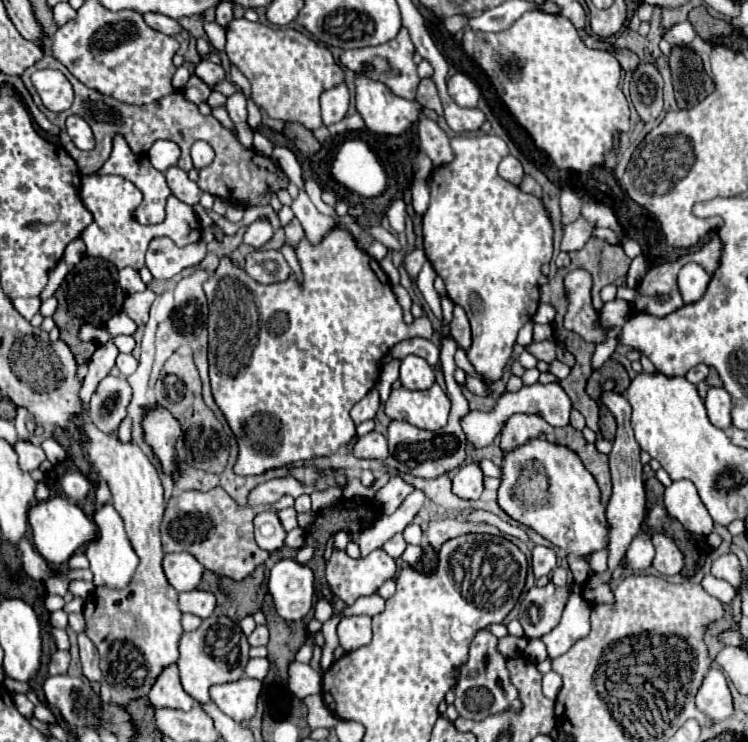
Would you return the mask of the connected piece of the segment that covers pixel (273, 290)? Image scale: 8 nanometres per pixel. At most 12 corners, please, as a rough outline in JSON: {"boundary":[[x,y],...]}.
{"boundary":[[334,227],[304,273],[204,283],[236,475],[334,455],[382,357],[432,339]]}

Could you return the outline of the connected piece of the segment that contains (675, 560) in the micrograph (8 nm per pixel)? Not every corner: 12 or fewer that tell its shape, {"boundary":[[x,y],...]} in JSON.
{"boundary":[[652,533],[654,567],[664,575],[678,575],[684,555],[676,541]]}

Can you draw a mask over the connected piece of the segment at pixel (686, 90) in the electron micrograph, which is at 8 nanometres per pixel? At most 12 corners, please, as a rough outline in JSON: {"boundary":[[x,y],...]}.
{"boundary":[[672,47],[678,107],[706,97],[704,67],[690,47]]}

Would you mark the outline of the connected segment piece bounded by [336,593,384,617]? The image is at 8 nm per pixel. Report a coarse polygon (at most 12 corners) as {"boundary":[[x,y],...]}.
{"boundary":[[360,597],[356,603],[336,611],[340,617],[348,615],[378,615],[384,611],[384,599]]}

